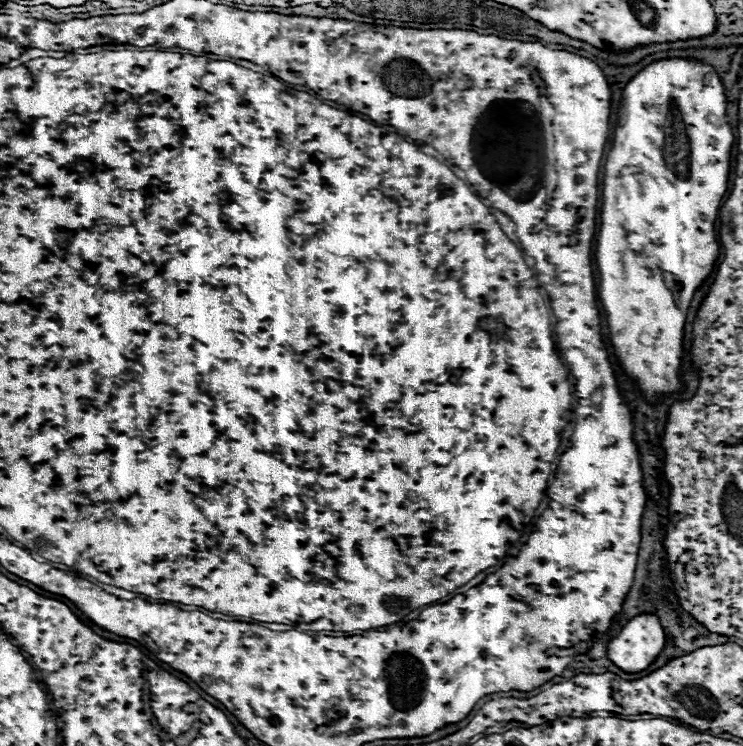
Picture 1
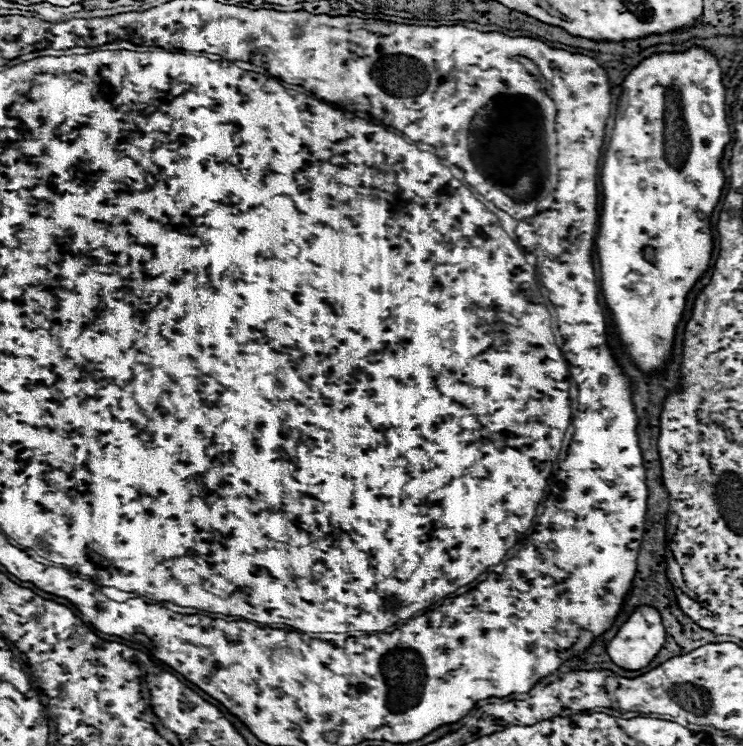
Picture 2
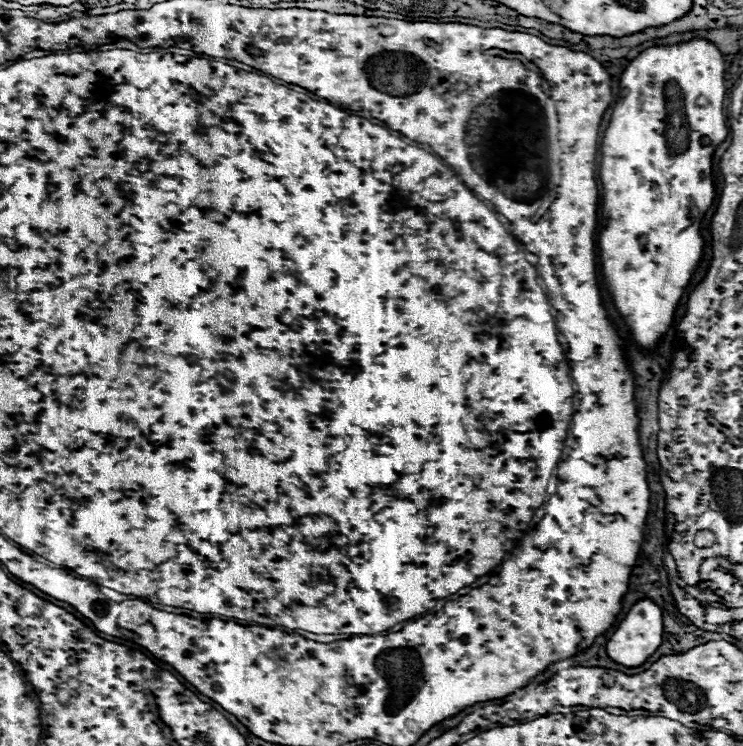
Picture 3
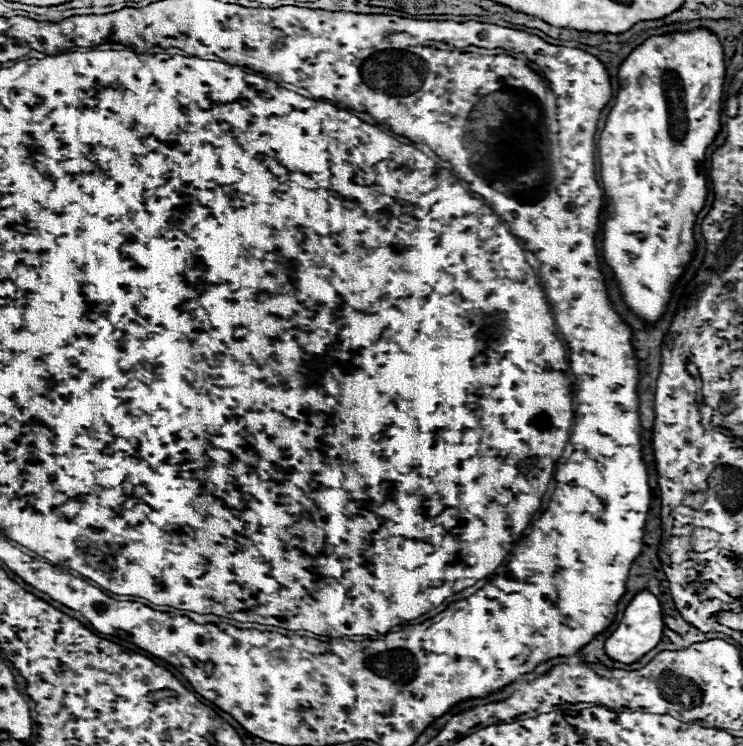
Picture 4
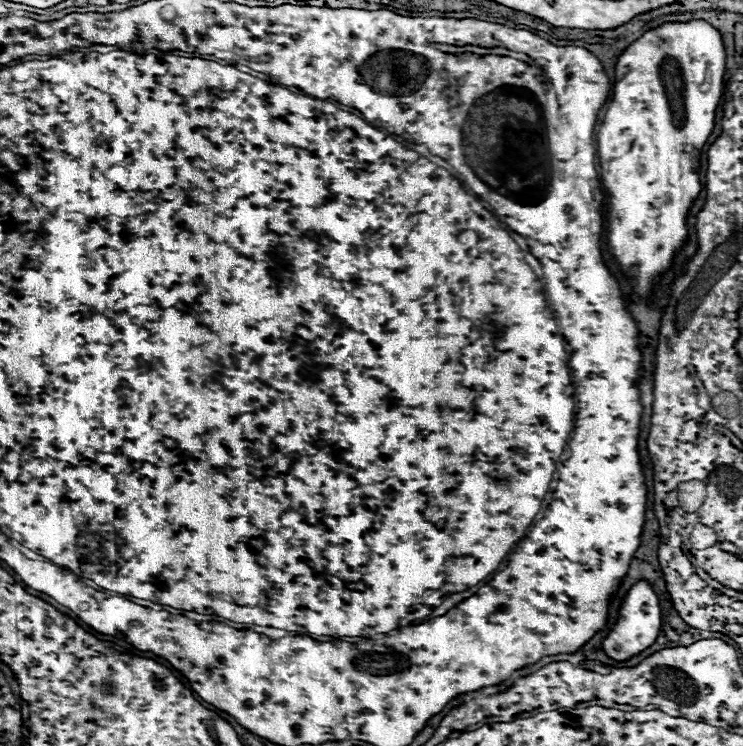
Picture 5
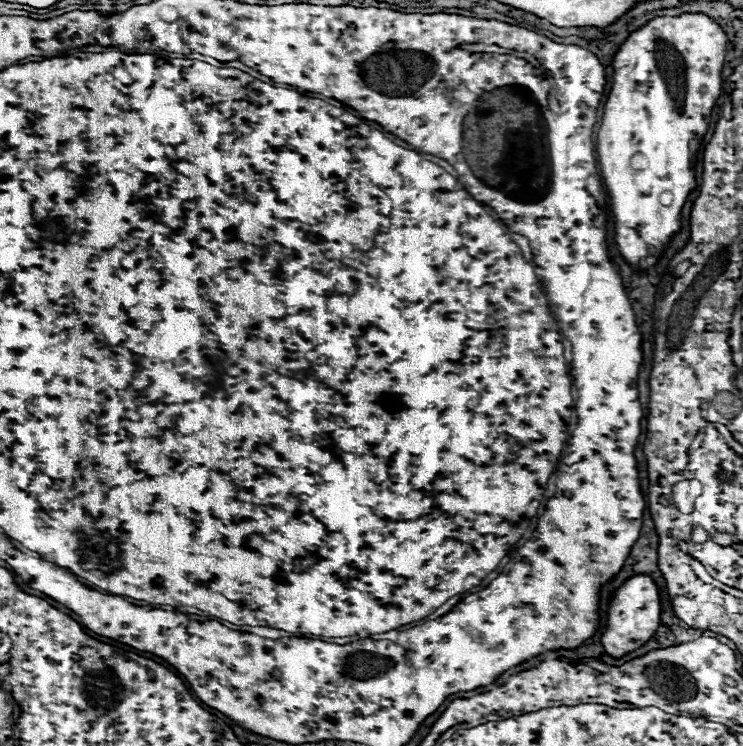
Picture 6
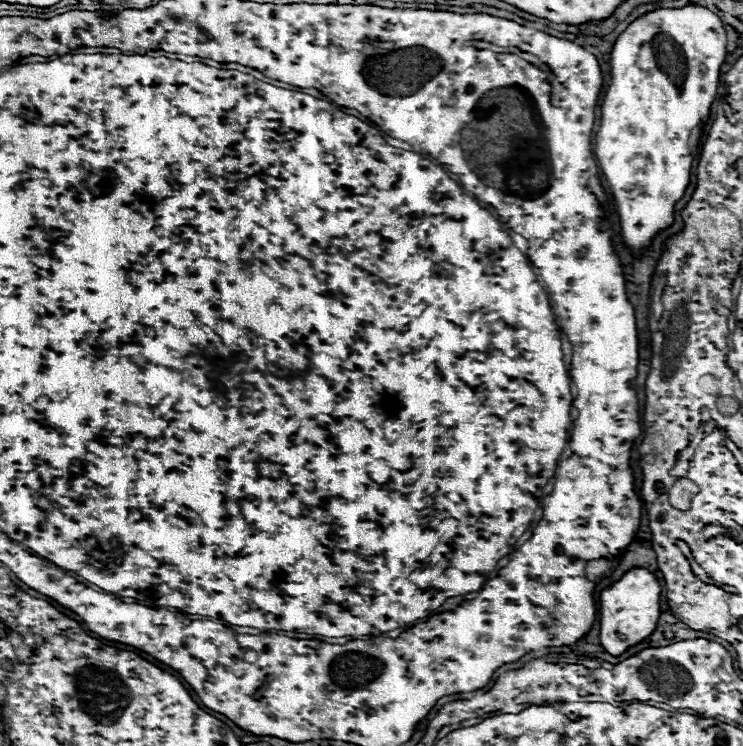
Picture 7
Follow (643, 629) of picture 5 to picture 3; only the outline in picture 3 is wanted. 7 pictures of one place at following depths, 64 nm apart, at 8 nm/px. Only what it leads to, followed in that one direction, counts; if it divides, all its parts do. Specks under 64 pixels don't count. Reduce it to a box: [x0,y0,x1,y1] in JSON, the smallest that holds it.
[606,600,664,668]

